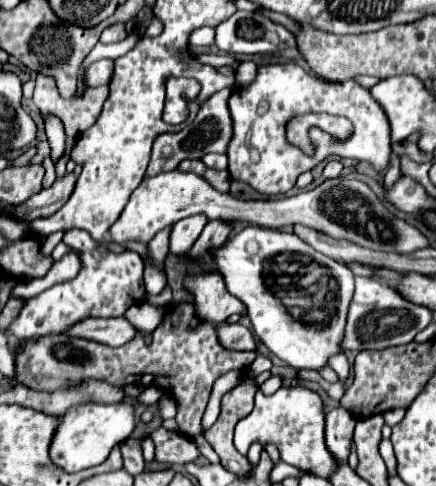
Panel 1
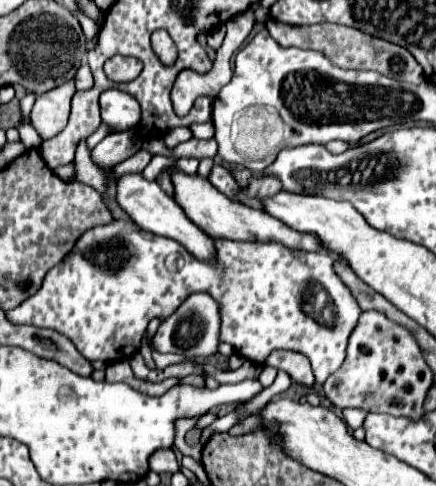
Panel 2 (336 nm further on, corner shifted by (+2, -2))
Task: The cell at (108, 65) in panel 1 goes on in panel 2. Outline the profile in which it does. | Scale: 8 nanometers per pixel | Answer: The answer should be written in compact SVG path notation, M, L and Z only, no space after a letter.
M85 63L85 65L81 65L81 69L75 75L75 87L77 87L77 91L83 91L83 89L89 89L91 85L93 85L93 75L91 75L89 65Z

